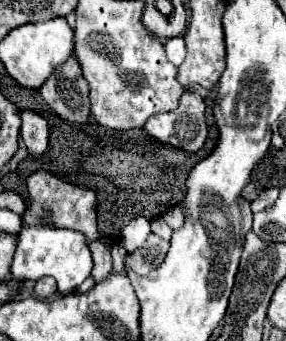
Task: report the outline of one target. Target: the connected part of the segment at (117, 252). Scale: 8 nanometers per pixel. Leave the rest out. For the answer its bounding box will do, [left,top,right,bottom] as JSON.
[110,245,126,273]

